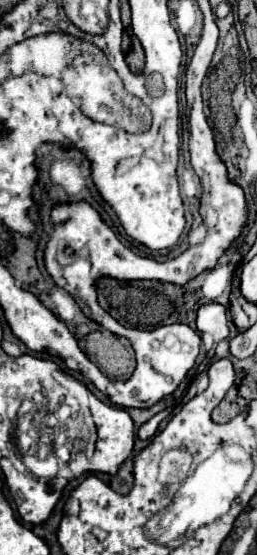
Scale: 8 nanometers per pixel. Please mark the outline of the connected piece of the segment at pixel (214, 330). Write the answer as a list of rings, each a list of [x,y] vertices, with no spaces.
[[[219,303],[203,305],[197,311],[197,329],[199,329],[199,333],[211,333],[215,341],[225,339],[229,335],[225,307]]]

